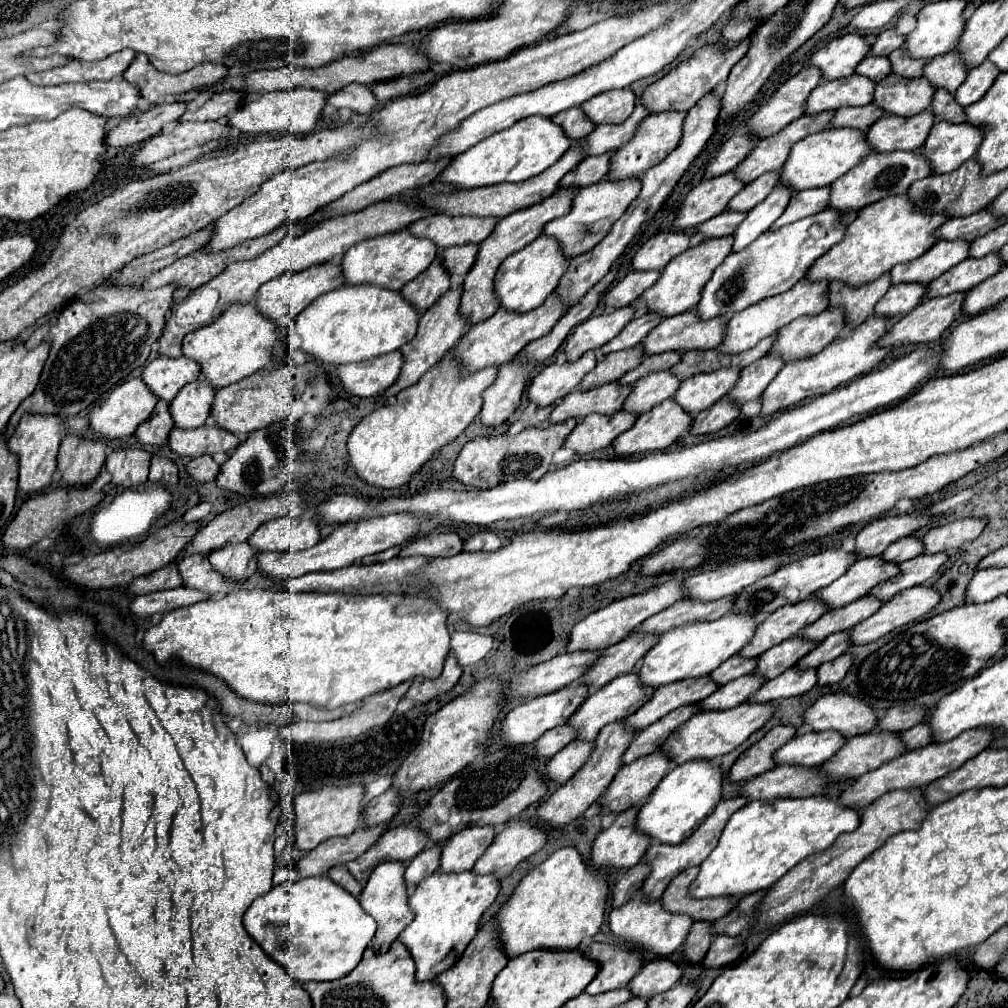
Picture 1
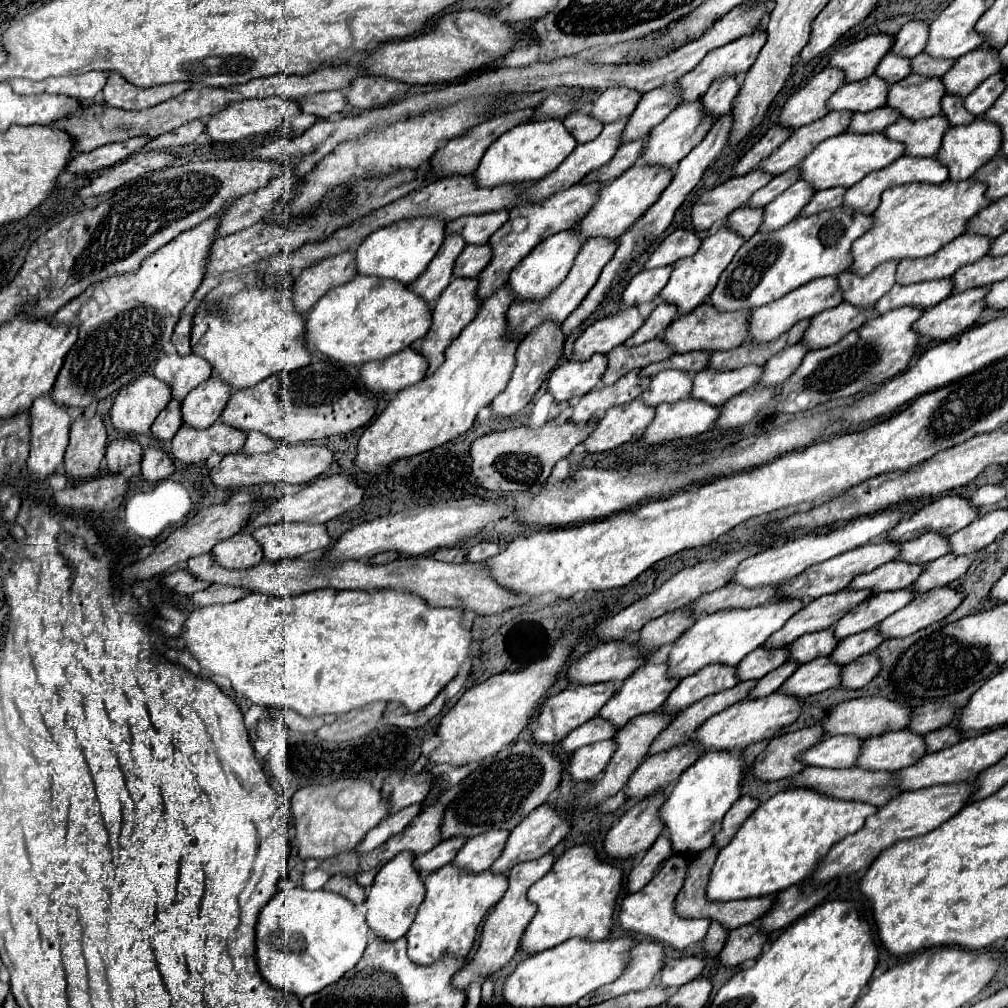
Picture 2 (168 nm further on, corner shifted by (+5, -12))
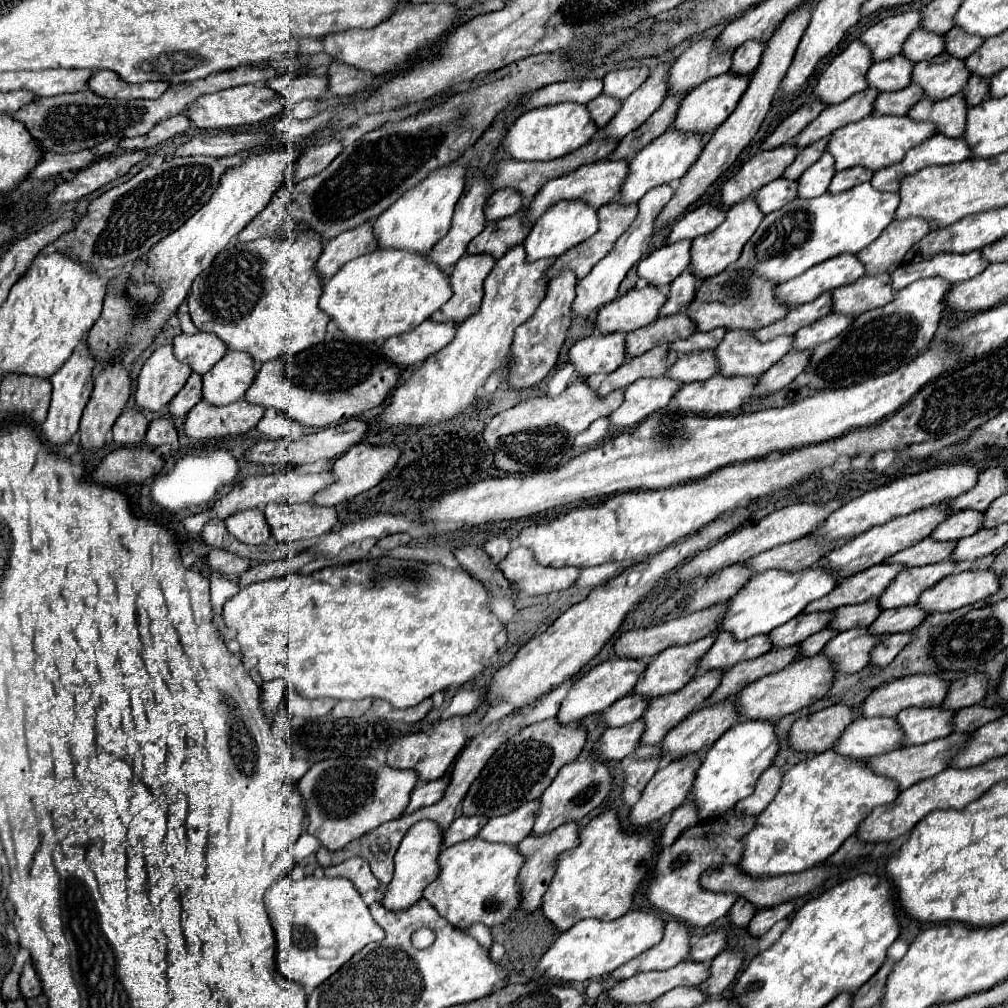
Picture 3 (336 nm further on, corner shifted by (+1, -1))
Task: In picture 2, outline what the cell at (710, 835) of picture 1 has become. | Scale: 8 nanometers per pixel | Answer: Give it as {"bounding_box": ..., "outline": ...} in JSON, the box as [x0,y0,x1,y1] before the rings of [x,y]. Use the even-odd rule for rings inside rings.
{"bounding_box":[713,796,759,848],"outline":[[[743,796],[743,798],[739,798],[739,800],[731,806],[731,810],[727,812],[727,816],[723,818],[721,832],[715,836],[713,846],[715,846],[715,848],[723,848],[725,844],[729,844],[731,838],[735,836],[737,828],[745,822],[745,818],[747,818],[757,806],[759,806],[759,802],[753,800],[751,796]]]}

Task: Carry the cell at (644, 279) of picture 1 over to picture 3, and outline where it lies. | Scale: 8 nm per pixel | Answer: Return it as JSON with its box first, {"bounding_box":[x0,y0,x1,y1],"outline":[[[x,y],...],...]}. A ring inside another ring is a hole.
{"bounding_box":[637,241,691,287],"outline":[[[677,241],[675,245],[665,245],[655,249],[649,257],[645,257],[637,273],[643,281],[663,287],[669,285],[679,273],[683,273],[691,263],[691,241]]]}

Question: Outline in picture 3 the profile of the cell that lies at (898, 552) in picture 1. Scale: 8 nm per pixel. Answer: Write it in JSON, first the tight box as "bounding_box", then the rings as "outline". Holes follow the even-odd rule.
{"bounding_box":[933,511,985,541],"outline":[[[957,511],[947,521],[943,521],[935,531],[933,539],[937,541],[959,541],[963,537],[969,537],[981,529],[985,513],[983,511]]]}

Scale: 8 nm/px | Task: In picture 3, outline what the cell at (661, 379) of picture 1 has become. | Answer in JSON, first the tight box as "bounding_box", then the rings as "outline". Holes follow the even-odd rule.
{"bounding_box":[667,351,719,383],"outline":[[[693,351],[685,353],[677,359],[677,363],[667,371],[667,377],[681,381],[681,383],[693,383],[693,381],[707,381],[713,377],[719,369],[719,363],[715,361],[715,351]]]}

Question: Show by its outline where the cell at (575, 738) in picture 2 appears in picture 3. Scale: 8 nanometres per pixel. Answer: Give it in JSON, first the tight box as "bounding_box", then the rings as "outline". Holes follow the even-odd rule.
{"bounding_box":[603,693,649,727],"outline":[[[631,693],[631,695],[619,699],[617,703],[613,703],[603,713],[603,719],[609,727],[621,727],[621,725],[627,725],[627,723],[633,723],[633,721],[641,719],[643,713],[647,711],[647,705],[649,705],[647,697]]]}

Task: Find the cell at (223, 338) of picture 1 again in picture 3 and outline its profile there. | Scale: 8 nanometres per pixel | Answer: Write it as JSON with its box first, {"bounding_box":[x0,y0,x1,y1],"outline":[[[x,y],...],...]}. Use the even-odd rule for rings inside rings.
{"bounding_box":[189,225,329,363],"outline":[[[299,225],[299,233],[291,237],[263,237],[249,243],[231,243],[223,249],[209,269],[205,269],[195,281],[189,297],[189,313],[199,331],[215,333],[229,349],[247,351],[257,363],[265,363],[283,355],[301,353],[325,339],[329,323],[327,313],[319,309],[321,277],[315,273],[315,259],[323,251],[321,237],[307,233]]]}

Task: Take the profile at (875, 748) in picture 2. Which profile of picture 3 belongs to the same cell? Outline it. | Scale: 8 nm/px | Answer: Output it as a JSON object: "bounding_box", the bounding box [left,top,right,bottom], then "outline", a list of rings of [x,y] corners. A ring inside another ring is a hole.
{"bounding_box":[897,707,955,747],"outline":[[[909,707],[897,715],[905,731],[905,747],[923,745],[927,741],[947,737],[953,733],[955,711],[943,707]]]}

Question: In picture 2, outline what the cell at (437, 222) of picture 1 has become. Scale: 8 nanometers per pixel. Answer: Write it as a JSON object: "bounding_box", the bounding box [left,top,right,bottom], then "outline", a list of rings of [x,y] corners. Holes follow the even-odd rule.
{"bounding_box":[445,210,509,244],"outline":[[[507,210],[479,214],[479,216],[463,216],[459,220],[447,222],[445,236],[459,234],[467,244],[487,244],[489,238],[497,232],[499,226],[503,226],[509,218]]]}

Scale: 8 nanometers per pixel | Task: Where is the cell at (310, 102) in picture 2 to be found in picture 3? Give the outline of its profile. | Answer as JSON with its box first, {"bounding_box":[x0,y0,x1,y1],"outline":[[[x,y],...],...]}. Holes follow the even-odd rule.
{"bounding_box":[267,75,327,105],"outline":[[[303,75],[303,77],[275,77],[275,81],[267,81],[269,89],[283,95],[283,99],[293,105],[305,99],[323,99],[327,91],[327,77],[319,75]]]}

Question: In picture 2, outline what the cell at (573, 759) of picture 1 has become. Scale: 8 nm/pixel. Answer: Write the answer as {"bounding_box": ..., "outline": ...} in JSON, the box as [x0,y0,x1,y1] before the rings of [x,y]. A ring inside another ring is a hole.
{"bounding_box":[567,740,615,780],"outline":[[[605,740],[605,742],[595,742],[579,748],[575,754],[571,754],[567,772],[571,780],[595,780],[603,768],[607,766],[609,758],[615,752],[615,742]]]}

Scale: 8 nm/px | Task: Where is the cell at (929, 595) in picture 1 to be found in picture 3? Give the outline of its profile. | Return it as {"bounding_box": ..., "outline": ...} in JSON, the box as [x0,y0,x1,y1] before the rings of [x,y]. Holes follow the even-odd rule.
{"bounding_box":[919,571,999,613],"outline":[[[961,571],[945,577],[935,587],[927,589],[919,597],[919,607],[929,613],[953,611],[963,605],[971,605],[979,599],[985,599],[999,589],[999,577],[995,571]]]}

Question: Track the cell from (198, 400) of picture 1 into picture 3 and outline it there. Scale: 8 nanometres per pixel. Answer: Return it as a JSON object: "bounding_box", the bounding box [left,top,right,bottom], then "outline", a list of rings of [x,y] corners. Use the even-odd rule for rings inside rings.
{"bounding_box":[203,351,255,405],"outline":[[[227,351],[227,355],[203,375],[203,399],[213,405],[239,401],[255,379],[255,361],[247,353]]]}

